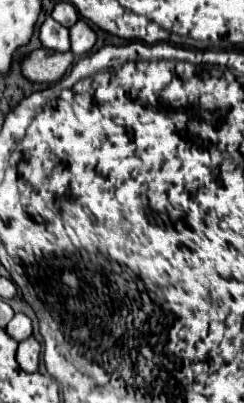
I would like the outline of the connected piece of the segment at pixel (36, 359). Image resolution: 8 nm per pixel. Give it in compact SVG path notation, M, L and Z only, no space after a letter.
M34 336L22 340L18 344L18 364L20 368L24 368L26 372L36 372L38 370L38 364L40 364L40 344Z

